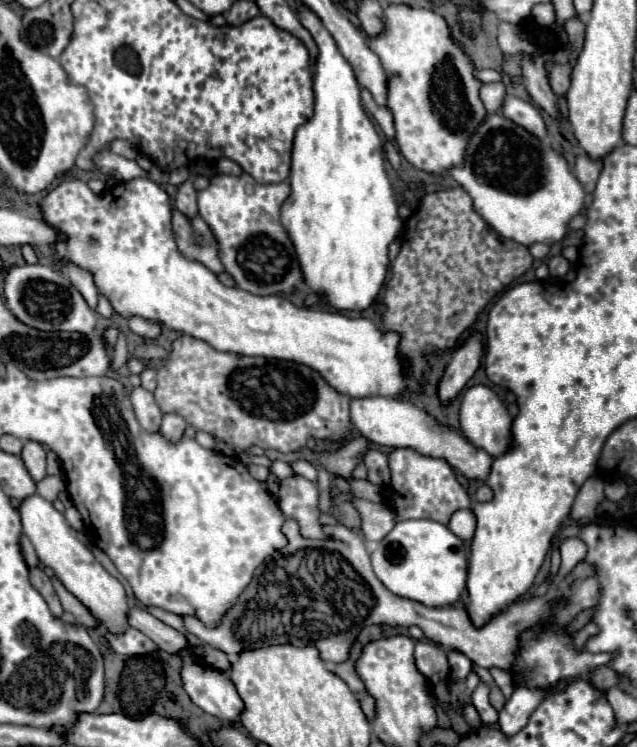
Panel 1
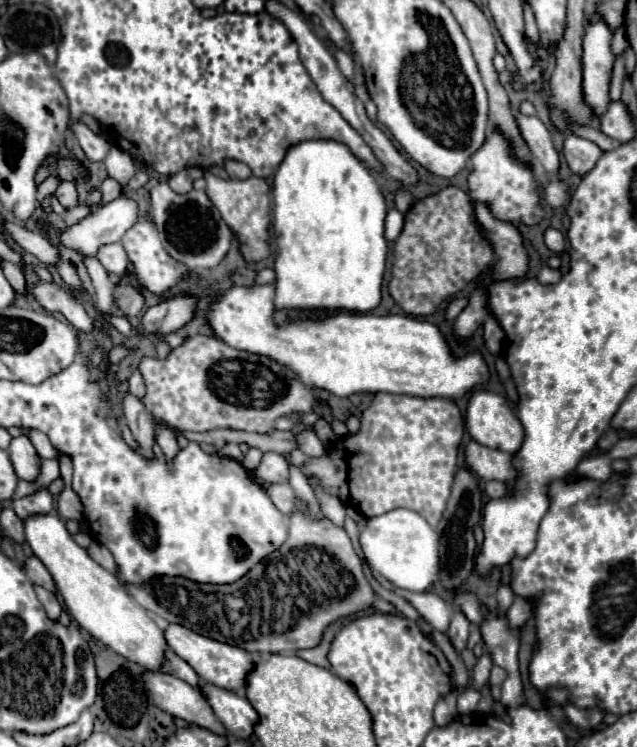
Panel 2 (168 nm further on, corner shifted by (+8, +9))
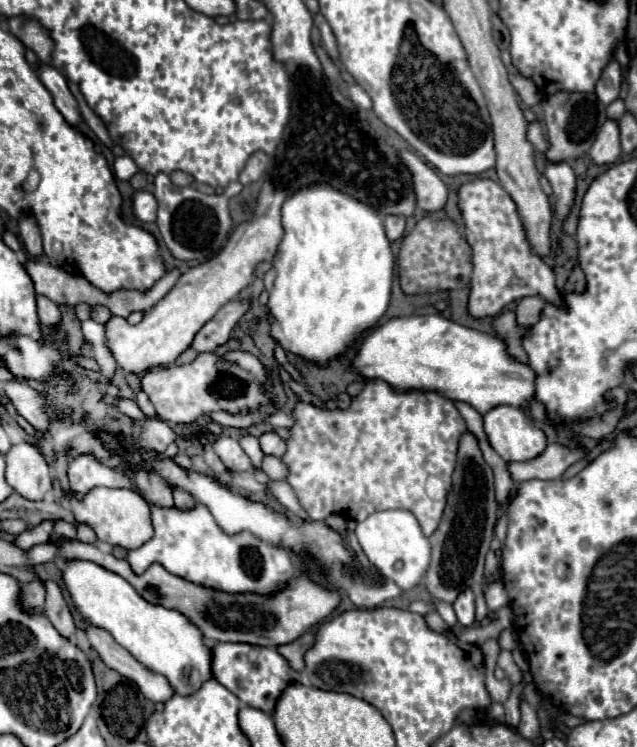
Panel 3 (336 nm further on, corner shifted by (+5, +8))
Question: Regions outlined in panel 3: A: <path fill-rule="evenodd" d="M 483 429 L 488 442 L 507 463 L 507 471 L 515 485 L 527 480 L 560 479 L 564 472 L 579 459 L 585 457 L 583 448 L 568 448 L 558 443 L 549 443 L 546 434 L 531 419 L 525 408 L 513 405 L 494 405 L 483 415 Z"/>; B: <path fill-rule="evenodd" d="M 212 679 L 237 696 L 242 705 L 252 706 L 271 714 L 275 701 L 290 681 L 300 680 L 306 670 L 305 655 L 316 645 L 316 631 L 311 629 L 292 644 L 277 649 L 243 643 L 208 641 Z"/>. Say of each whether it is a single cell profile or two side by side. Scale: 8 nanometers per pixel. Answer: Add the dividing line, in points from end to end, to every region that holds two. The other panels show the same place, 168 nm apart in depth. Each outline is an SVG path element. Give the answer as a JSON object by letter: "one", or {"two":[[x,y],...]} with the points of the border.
{"A":{"two":[[548,445],[530,459],[509,461],[507,463]]},"B":{"two":[[276,649],[289,667],[299,674]]}}

